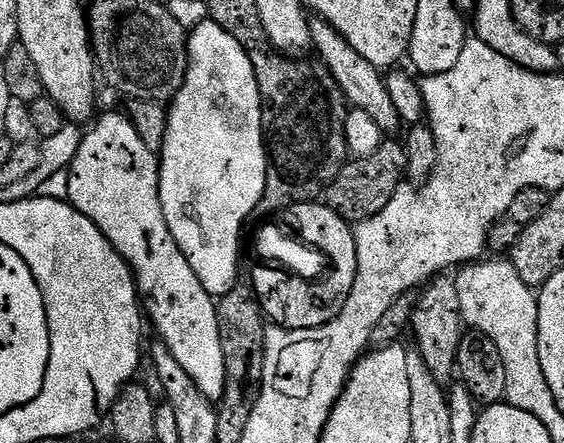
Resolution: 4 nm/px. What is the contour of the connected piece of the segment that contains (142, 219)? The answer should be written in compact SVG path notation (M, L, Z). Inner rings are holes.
M106 113L97 118L98 125L91 124L85 130L80 151L76 151L76 159L70 164L68 179L68 201L76 211L80 211L100 232L112 243L112 247L129 265L134 274L134 283L138 286L138 296L145 316L154 324L157 336L176 355L176 363L192 375L192 383L200 387L200 391L217 403L224 395L226 372L224 371L224 351L220 348L220 327L218 326L218 306L215 298L200 287L200 279L196 279L196 271L188 267L188 259L180 251L176 239L172 239L172 231L168 231L168 223L164 219L164 211L160 203L158 190L159 158L155 150L140 139L136 127L129 116L122 113Z

